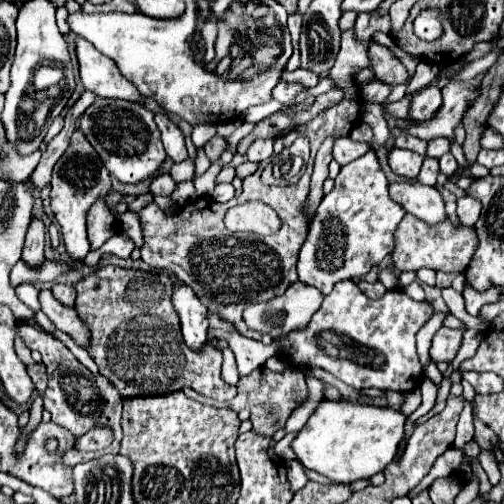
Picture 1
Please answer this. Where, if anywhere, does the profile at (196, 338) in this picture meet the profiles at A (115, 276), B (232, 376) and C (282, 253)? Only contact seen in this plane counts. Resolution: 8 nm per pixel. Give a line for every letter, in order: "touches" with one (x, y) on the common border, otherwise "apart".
A: touches (180, 323)
B: apart
C: touches (195, 294)

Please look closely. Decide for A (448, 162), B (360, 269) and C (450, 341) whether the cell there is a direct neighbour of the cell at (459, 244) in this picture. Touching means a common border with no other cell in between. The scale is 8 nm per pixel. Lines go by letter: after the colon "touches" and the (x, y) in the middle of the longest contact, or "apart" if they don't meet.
A: apart
B: touches (395, 232)
C: apart

